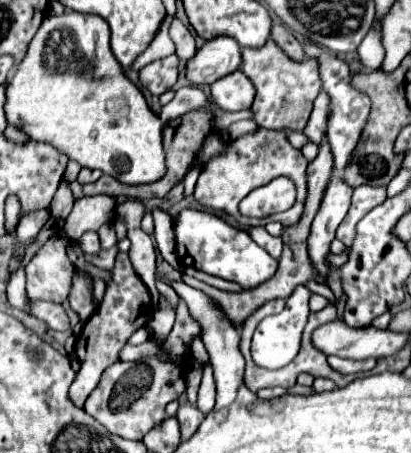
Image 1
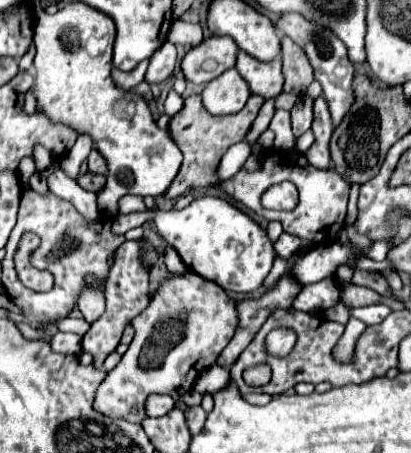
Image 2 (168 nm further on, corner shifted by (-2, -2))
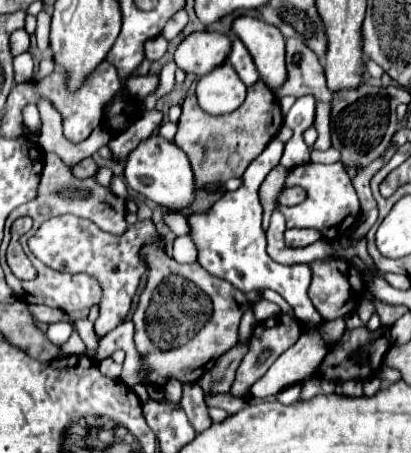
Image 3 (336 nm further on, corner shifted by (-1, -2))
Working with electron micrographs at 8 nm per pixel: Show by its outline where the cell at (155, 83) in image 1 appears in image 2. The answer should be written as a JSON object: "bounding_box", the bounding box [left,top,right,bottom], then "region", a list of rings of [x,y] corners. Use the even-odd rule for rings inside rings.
{"bounding_box":[145,43,177,85],"region":[[[163,43],[163,47],[159,47],[149,63],[149,69],[145,73],[145,81],[149,85],[153,83],[163,83],[165,79],[169,79],[173,75],[175,69],[175,61],[177,61],[177,51],[173,43]]]}

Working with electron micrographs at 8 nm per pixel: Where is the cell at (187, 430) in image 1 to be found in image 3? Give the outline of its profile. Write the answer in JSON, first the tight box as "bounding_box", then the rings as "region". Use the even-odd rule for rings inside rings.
{"bounding_box":[180,383,212,433],"region":[[[184,383],[182,385],[180,407],[188,415],[188,421],[192,423],[196,433],[202,433],[212,425],[212,419],[208,415],[208,407],[204,401],[204,391],[198,387],[198,383]]]}

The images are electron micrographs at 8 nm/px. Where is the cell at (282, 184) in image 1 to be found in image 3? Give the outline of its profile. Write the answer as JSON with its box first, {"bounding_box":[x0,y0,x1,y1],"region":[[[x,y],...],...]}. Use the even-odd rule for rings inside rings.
{"bounding_box":[278,187,306,207],"region":[[[286,187],[286,189],[282,189],[278,203],[284,207],[292,207],[292,205],[302,203],[304,199],[306,199],[306,191],[302,191],[302,187]]]}

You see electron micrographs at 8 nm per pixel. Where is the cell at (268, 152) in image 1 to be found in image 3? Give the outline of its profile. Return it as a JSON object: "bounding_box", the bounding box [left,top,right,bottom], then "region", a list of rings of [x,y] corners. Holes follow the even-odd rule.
{"bounding_box":[278,163,360,237],"region":[[[306,163],[306,165],[294,167],[288,173],[286,187],[302,185],[308,191],[308,199],[304,199],[302,203],[298,203],[294,207],[278,205],[278,209],[286,217],[286,227],[314,227],[314,229],[322,231],[322,235],[328,233],[328,237],[336,237],[342,229],[346,233],[350,227],[354,227],[354,221],[360,217],[360,203],[358,203],[358,195],[354,191],[354,187],[352,187],[352,181],[350,181],[346,169],[342,169],[342,167],[344,167],[342,163],[332,163],[332,165]]]}

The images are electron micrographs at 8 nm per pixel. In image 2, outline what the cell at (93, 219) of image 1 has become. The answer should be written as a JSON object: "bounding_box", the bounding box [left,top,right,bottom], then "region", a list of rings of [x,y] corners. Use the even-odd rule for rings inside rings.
{"bounding_box":[31,3,181,217],"region":[[[67,3],[63,9],[59,9],[53,15],[47,15],[45,11],[37,11],[35,15],[35,83],[31,93],[35,95],[37,109],[49,117],[51,123],[61,123],[65,127],[71,127],[77,135],[89,135],[95,149],[101,153],[101,157],[107,161],[107,181],[103,190],[97,193],[97,211],[105,213],[109,217],[117,215],[117,201],[123,195],[141,195],[141,197],[159,197],[167,187],[171,185],[171,179],[175,179],[179,167],[181,167],[181,151],[179,147],[169,139],[169,133],[159,129],[147,103],[137,93],[119,89],[117,83],[111,77],[111,55],[113,55],[113,41],[115,41],[115,23],[109,15],[87,7],[85,3]]]}

